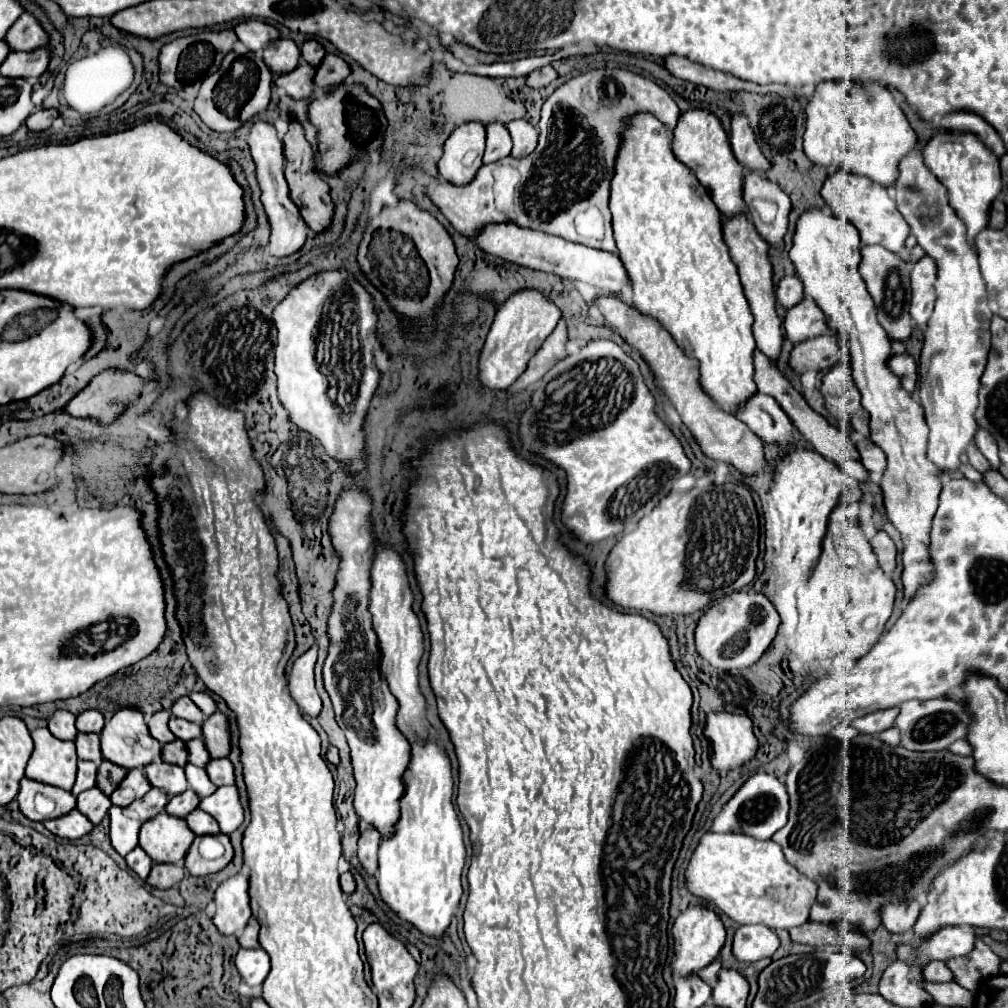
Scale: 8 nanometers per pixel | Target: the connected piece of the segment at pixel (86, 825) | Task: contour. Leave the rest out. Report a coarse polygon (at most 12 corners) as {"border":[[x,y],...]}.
{"border":[[82,812],[44,822],[54,836],[82,838],[94,828]]}

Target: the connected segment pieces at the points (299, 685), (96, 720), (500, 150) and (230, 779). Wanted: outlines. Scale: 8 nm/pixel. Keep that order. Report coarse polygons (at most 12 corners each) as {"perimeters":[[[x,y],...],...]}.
{"perimeters":[[[318,646],[302,654],[288,676],[290,694],[308,716],[322,700],[314,686]],[[98,710],[78,714],[78,732],[102,732],[104,716]],[[506,124],[486,126],[484,164],[492,164],[512,150]],[[228,758],[210,760],[206,772],[216,786],[234,784]]]}

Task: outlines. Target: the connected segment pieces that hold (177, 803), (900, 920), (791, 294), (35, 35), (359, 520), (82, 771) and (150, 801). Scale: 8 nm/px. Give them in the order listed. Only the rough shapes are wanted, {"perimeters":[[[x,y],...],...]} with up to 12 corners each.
{"perimeters":[[[196,792],[170,798],[166,812],[186,818],[198,808],[200,798]],[[918,900],[880,908],[888,932],[904,932],[920,914]],[[784,276],[778,284],[778,300],[792,308],[804,298],[798,276]],[[24,12],[8,30],[12,52],[46,46],[48,34],[32,14]],[[372,502],[330,516],[342,562],[324,686],[354,768],[354,814],[392,836],[410,744],[368,612]],[[78,762],[78,776],[72,794],[96,786],[98,764]],[[152,788],[132,806],[110,808],[110,840],[120,856],[138,846],[140,826],[168,796]]]}

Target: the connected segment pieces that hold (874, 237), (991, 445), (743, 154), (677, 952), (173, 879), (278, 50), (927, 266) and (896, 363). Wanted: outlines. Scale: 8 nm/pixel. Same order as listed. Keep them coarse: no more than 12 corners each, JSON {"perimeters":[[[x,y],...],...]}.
{"perimeters":[[[836,170],[822,198],[862,244],[900,254],[910,234],[888,188]],[[978,428],[976,440],[980,452],[998,470],[998,444],[990,432]],[[732,114],[730,144],[748,170],[770,164],[744,114]],[[688,906],[672,926],[678,976],[720,954],[726,932],[704,906]],[[154,864],[146,882],[168,890],[184,878],[180,864]],[[274,40],[264,50],[272,74],[288,74],[300,62],[294,40]],[[936,262],[914,264],[910,316],[926,328],[936,300]],[[890,354],[886,364],[908,392],[914,392],[918,370],[908,354]]]}

